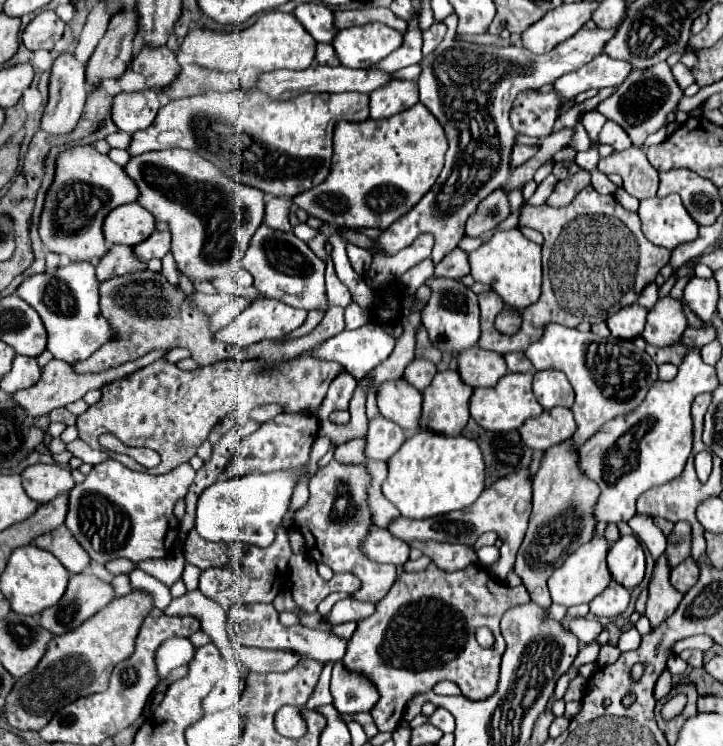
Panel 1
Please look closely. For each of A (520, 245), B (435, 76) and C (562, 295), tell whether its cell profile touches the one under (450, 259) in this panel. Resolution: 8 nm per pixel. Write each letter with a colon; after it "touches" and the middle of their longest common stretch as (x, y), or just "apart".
A: touches (469, 264)
B: touches (445, 255)
C: apart

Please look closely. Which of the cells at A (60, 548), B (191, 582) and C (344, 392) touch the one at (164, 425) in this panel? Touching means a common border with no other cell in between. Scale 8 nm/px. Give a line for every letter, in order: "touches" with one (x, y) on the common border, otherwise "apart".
A: apart
B: apart
C: touches (327, 390)

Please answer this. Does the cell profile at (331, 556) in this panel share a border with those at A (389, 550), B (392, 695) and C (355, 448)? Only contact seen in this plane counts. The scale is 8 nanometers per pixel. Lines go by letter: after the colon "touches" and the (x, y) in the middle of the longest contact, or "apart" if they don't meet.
A: touches (370, 557)
B: touches (386, 593)
C: touches (347, 463)

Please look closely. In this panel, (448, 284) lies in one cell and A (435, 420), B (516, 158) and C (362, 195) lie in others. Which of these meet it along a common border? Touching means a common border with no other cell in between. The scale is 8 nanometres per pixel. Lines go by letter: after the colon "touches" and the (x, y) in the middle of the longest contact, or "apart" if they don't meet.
A: apart
B: apart
C: apart

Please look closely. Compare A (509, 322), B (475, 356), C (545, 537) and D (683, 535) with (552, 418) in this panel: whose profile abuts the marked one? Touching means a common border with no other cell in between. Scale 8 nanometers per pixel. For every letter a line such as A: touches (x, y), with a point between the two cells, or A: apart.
A: apart
B: apart
C: touches (555, 445)
D: apart

